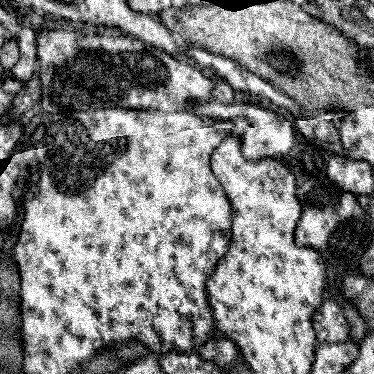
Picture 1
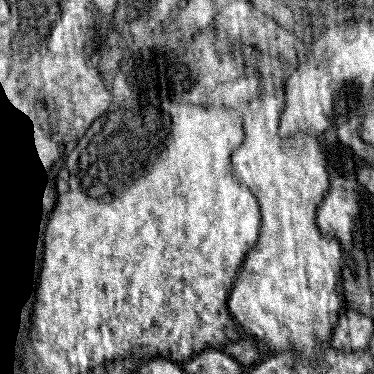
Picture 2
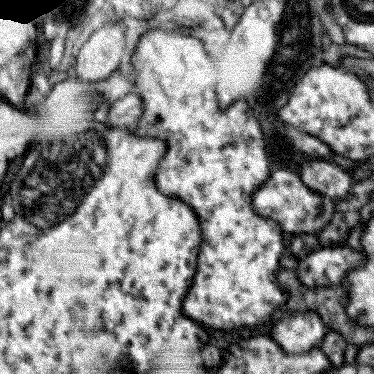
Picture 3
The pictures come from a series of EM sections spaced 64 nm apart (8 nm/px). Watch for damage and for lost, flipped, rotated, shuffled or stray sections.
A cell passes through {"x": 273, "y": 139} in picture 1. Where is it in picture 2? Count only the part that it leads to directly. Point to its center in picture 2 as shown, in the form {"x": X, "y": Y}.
{"x": 331, "y": 86}

